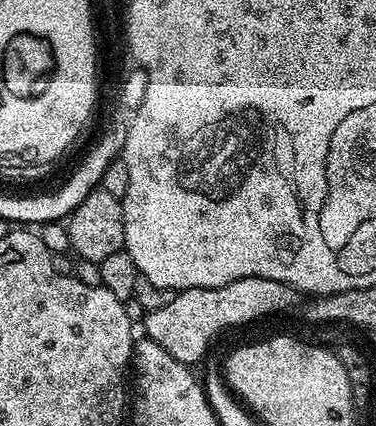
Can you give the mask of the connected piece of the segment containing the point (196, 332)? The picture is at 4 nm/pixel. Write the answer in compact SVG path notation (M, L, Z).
M242 278L217 288L180 290L167 305L146 315L146 337L157 343L169 356L173 356L173 360L192 364L191 362L202 360L207 345L222 330L227 330L230 326L243 326L246 322L255 322L274 310L283 310L286 306L293 305L295 298L296 291L291 287L284 282L268 278Z

